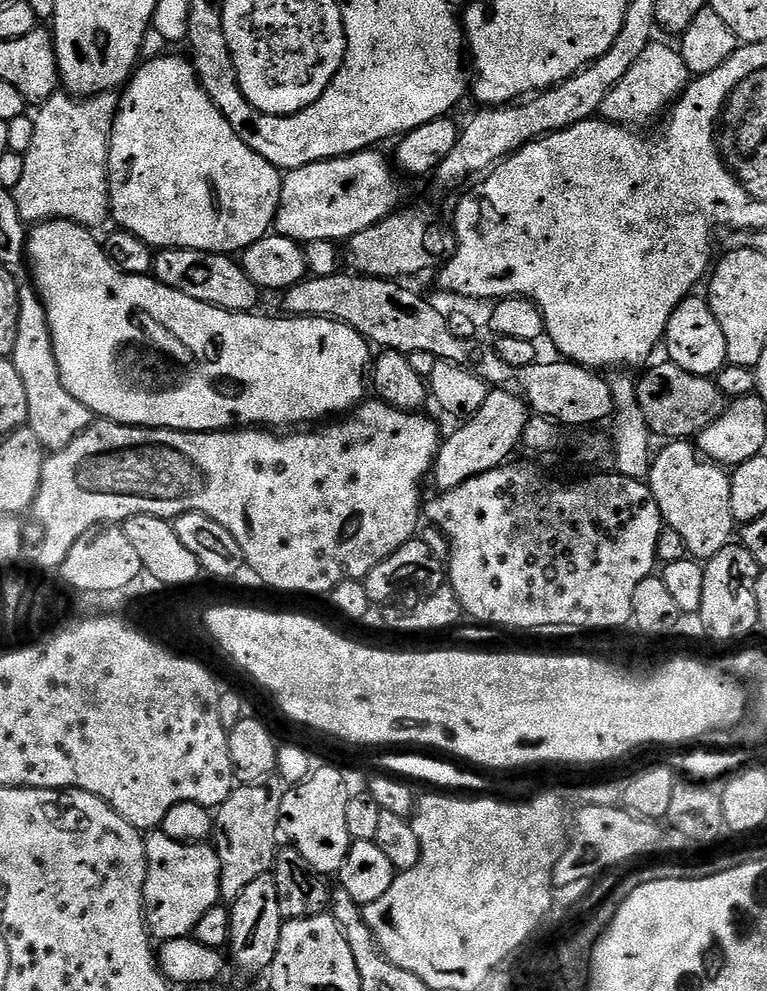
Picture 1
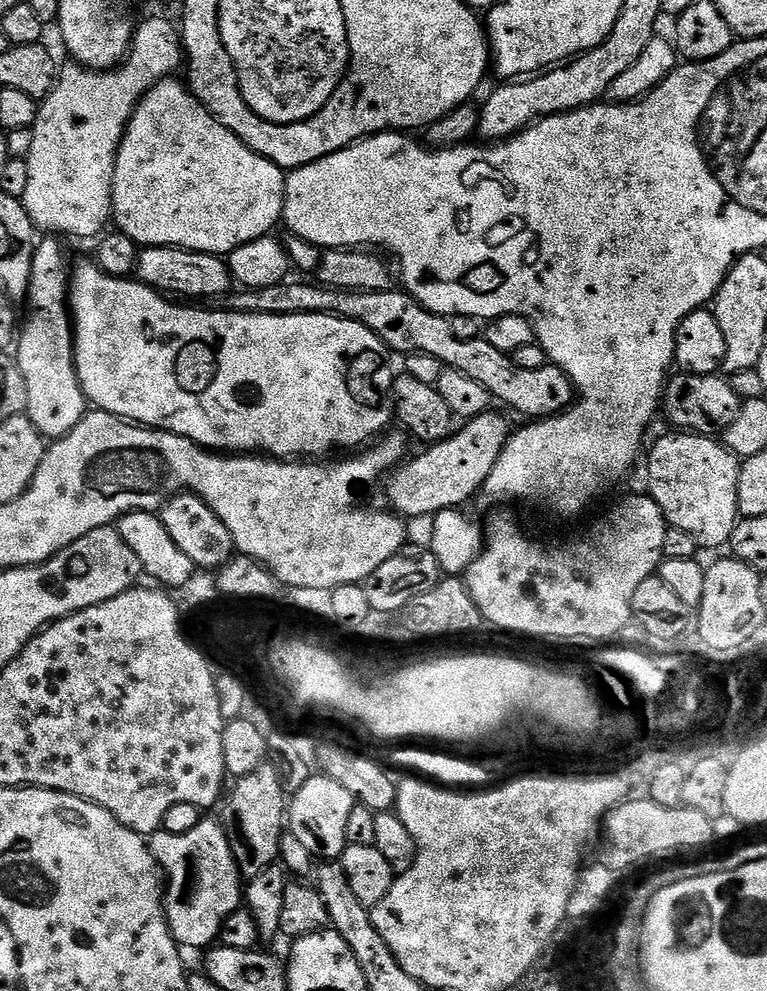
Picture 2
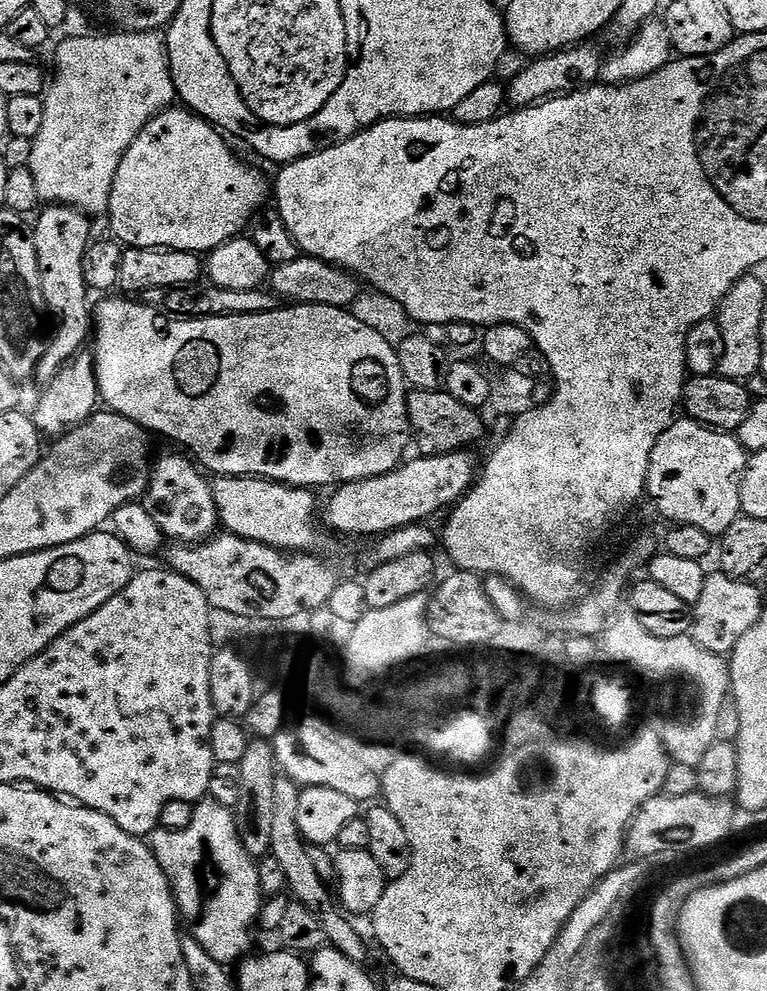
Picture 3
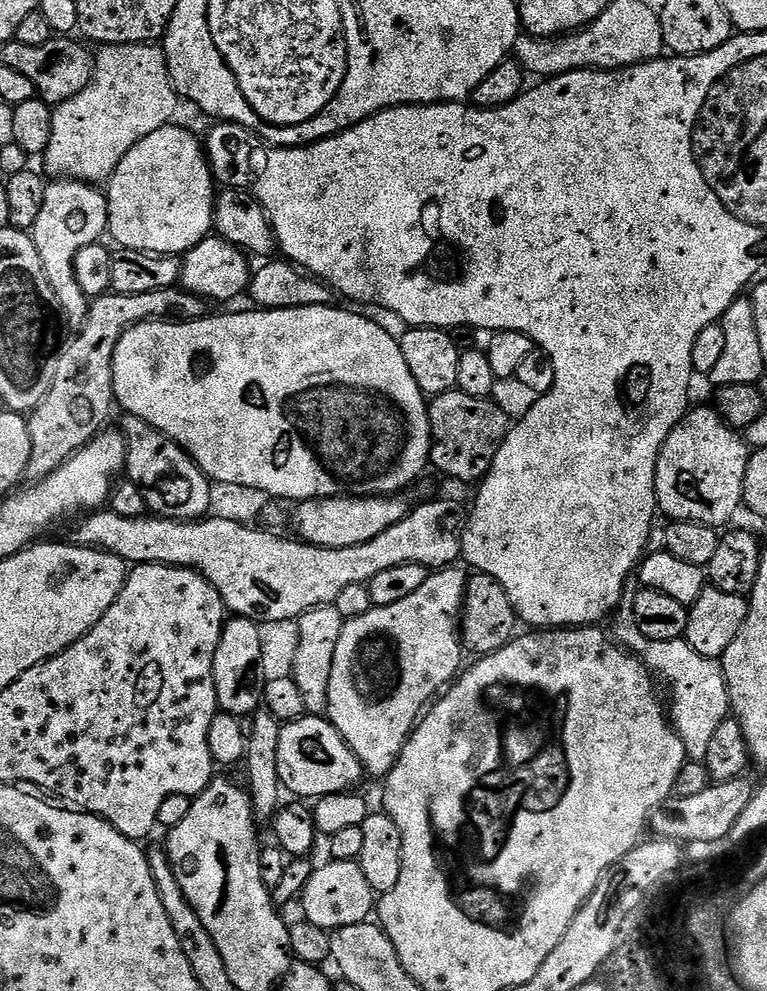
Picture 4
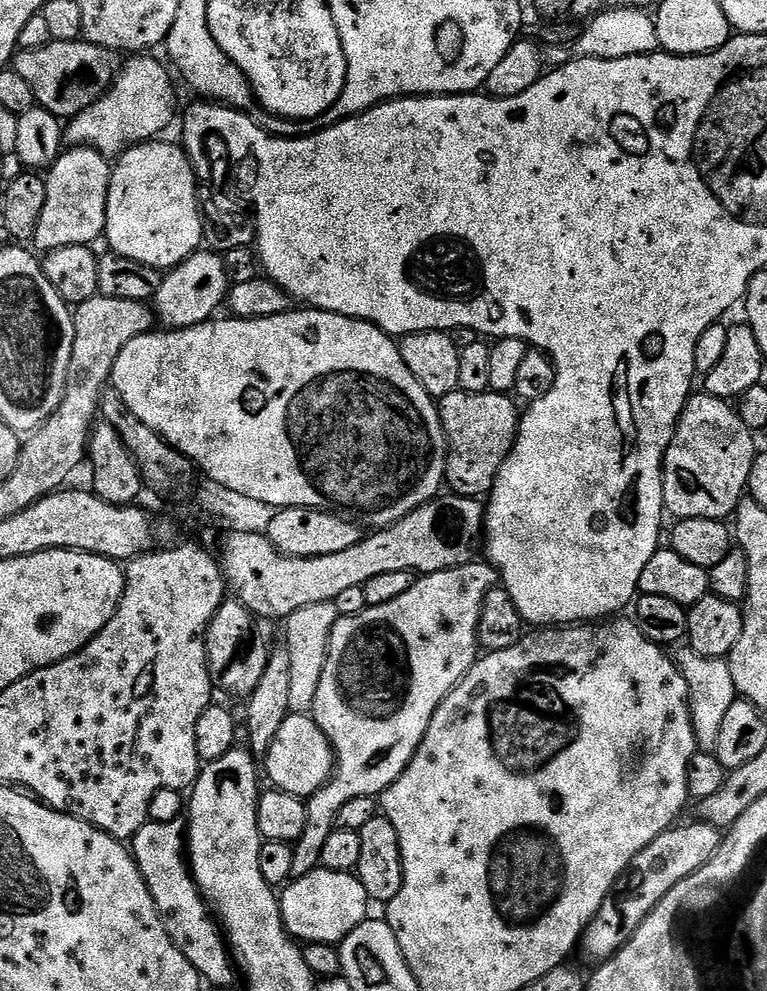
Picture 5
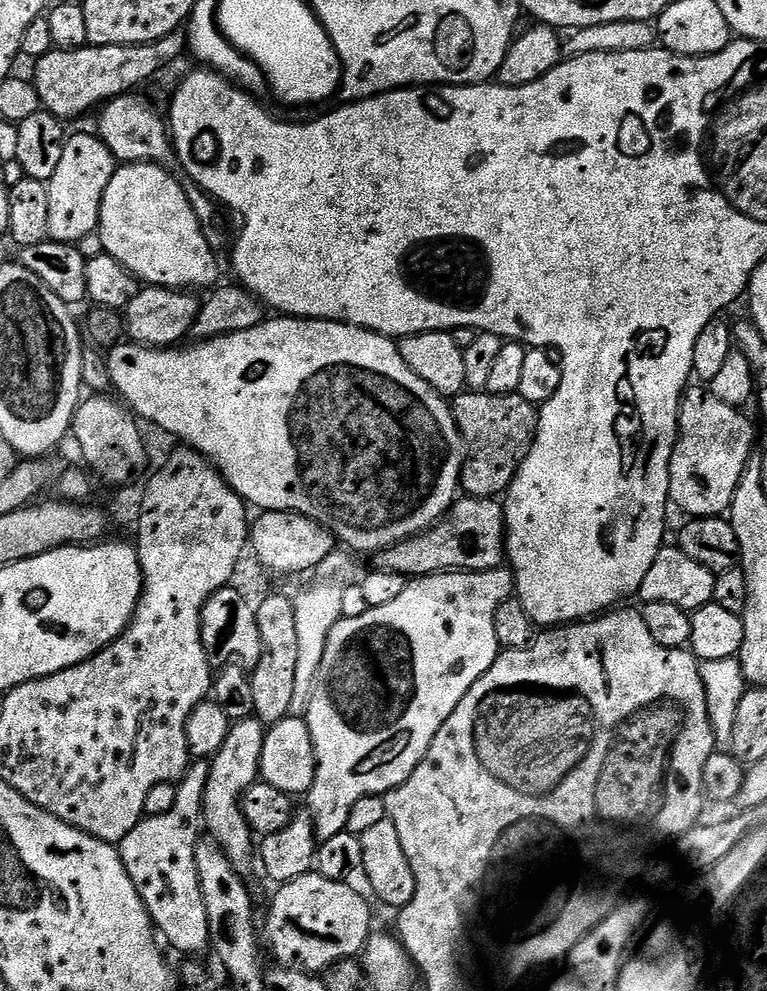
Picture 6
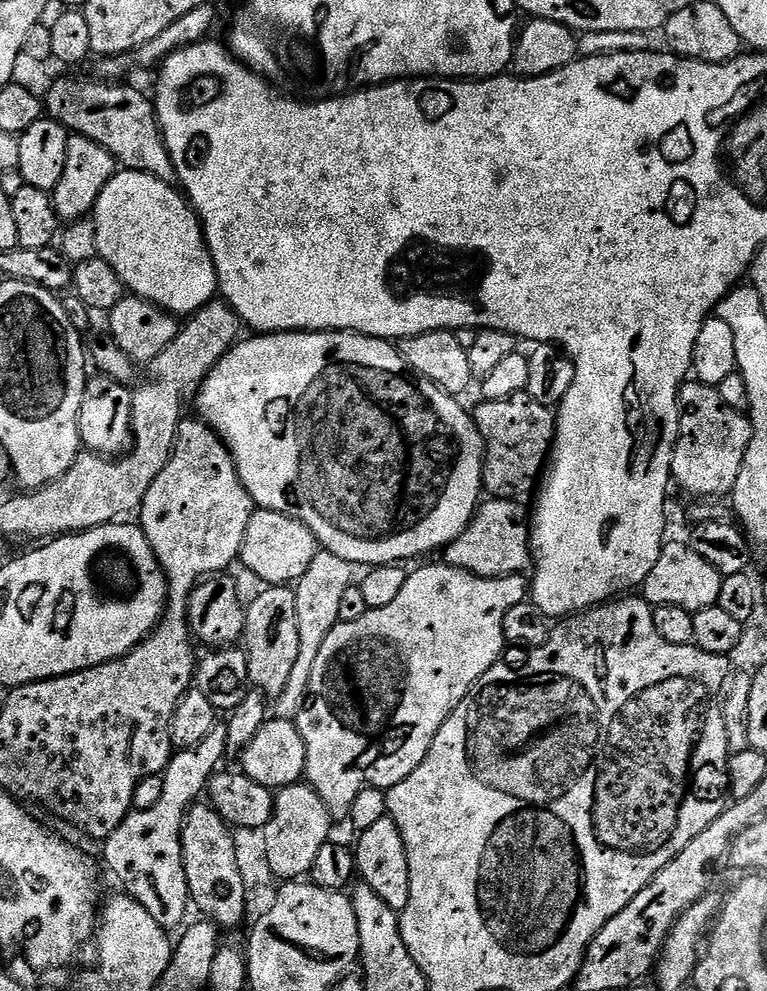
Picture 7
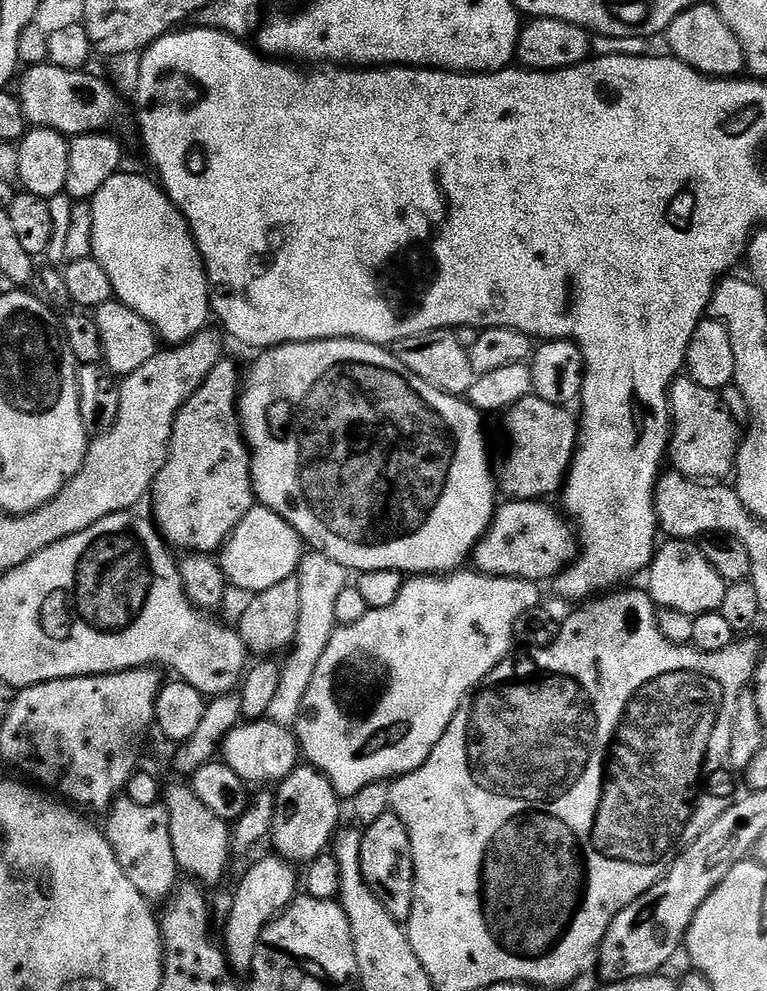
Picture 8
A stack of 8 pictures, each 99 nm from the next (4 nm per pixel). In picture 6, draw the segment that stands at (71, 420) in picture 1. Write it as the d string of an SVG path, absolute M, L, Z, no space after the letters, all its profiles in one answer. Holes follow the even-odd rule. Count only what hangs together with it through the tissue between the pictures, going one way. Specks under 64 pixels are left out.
M80 132L77 136L69 135L64 142L64 149L62 150L62 158L58 161L58 170L54 170L54 174L47 180L48 193L50 194L50 226L48 227L49 237L63 244L75 244L79 245L80 240L84 240L88 235L95 233L100 226L100 211L102 210L102 198L106 194L106 186L110 186L110 178L114 178L118 167L118 162L114 158L114 154L110 154L110 150L107 146L101 142L99 135L92 134L92 136L87 136L86 133Z

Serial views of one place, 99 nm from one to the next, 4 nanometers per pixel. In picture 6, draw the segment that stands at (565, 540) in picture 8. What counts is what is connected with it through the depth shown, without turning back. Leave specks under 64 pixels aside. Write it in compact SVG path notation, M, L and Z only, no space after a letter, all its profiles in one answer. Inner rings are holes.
M464 496L447 514L417 536L375 553L375 567L381 572L397 572L409 578L435 576L437 572L485 572L501 567L506 560L504 505L499 499Z

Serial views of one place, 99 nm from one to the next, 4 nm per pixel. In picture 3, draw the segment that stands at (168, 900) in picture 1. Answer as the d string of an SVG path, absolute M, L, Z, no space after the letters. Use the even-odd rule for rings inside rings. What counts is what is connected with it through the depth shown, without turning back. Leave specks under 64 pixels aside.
M200 802L195 805L196 813L194 818L190 818L190 826L182 830L157 828L150 837L150 847L158 858L158 866L162 866L169 884L172 885L176 911L187 935L193 936L198 946L202 946L206 954L210 954L210 958L214 958L219 964L232 966L253 951L252 928L254 932L260 919L262 903L260 870L246 846L242 846L242 838L236 825L236 812L224 804L208 803Z

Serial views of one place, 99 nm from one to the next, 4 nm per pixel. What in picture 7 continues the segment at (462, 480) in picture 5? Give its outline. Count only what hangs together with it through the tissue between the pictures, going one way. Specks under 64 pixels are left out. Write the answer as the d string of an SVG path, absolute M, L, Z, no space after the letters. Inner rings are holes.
M527 391L510 398L479 401L474 419L479 439L484 439L483 491L498 500L524 498L528 491L537 487L546 461L552 451L552 438L556 434L556 412L542 402L534 402Z

